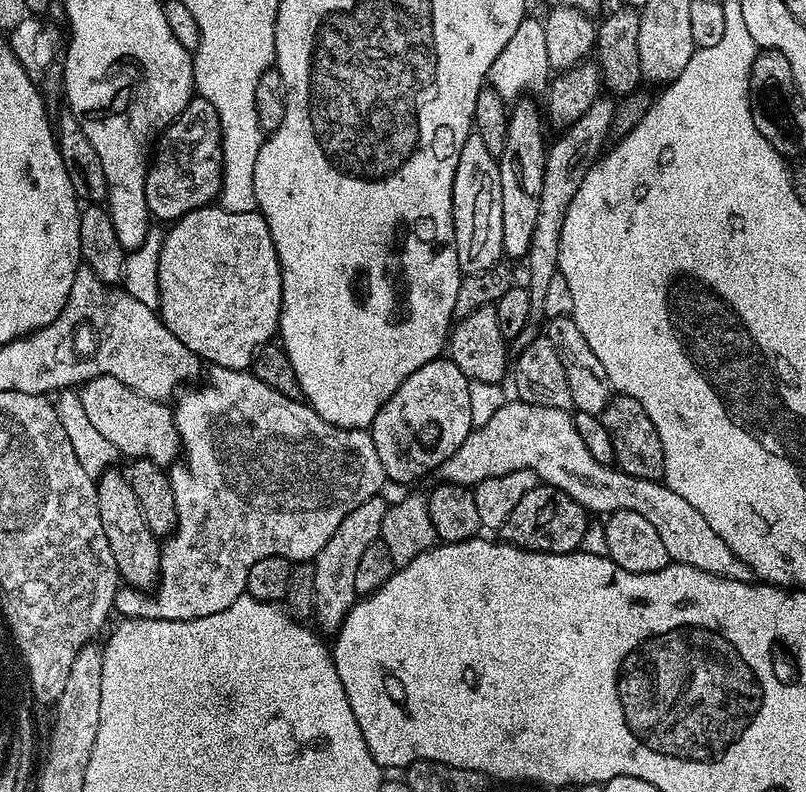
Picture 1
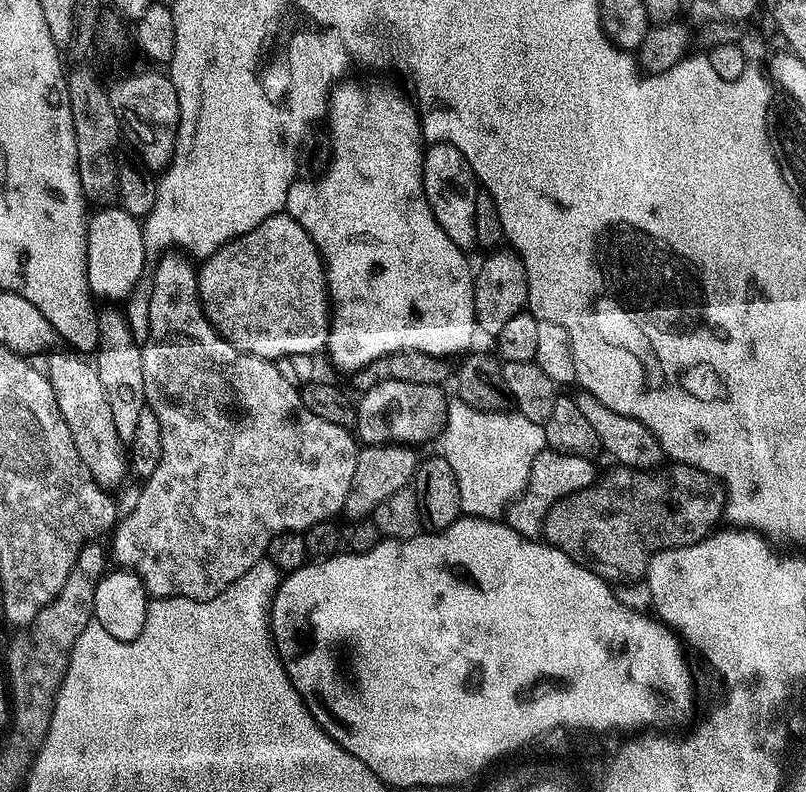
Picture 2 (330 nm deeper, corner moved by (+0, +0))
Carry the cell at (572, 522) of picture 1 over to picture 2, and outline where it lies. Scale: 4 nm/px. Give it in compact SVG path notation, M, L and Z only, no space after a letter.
M687 466L673 469L669 476L632 470L605 488L596 486L563 501L544 523L543 537L603 580L643 581L653 554L705 540L726 516L726 488L715 476Z

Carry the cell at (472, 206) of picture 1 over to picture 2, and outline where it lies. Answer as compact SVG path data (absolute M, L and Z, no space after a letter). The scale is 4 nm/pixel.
M432 144L424 153L424 197L442 230L454 242L454 246L465 250L477 247L475 240L475 200L478 195L476 175L470 170L466 158L454 146Z

